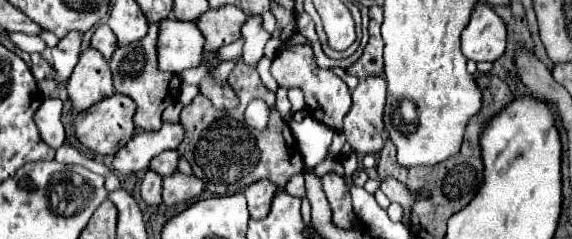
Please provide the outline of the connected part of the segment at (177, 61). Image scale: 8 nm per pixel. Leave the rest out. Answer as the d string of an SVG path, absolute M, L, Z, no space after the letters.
M165 19L159 25L159 69L181 73L191 67L199 67L205 55L205 37L195 23Z

